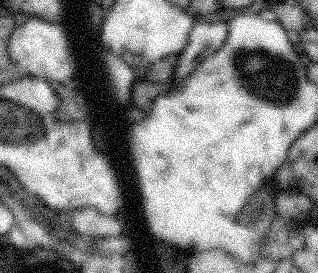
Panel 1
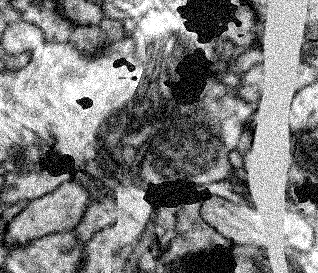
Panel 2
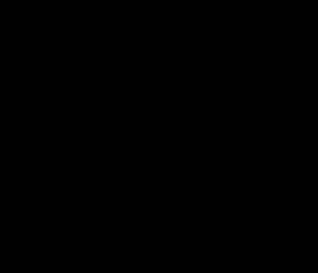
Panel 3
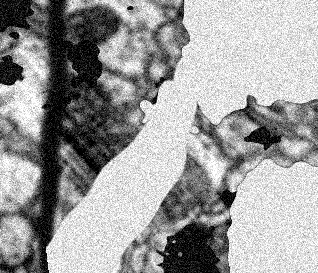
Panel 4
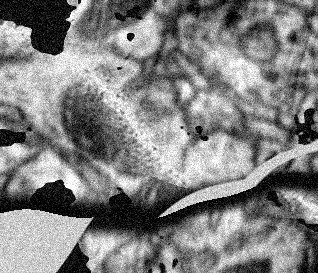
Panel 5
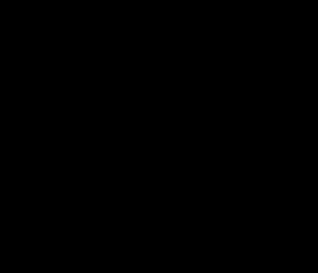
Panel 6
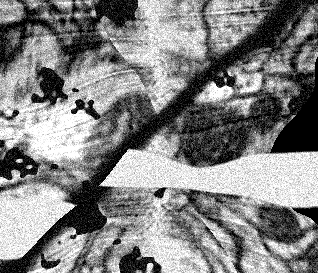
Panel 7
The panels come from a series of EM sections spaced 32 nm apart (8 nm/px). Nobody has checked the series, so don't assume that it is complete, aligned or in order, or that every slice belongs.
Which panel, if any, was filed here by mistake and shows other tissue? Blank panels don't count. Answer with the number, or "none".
1

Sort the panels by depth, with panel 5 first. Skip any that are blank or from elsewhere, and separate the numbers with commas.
5, 4, 2, 7

